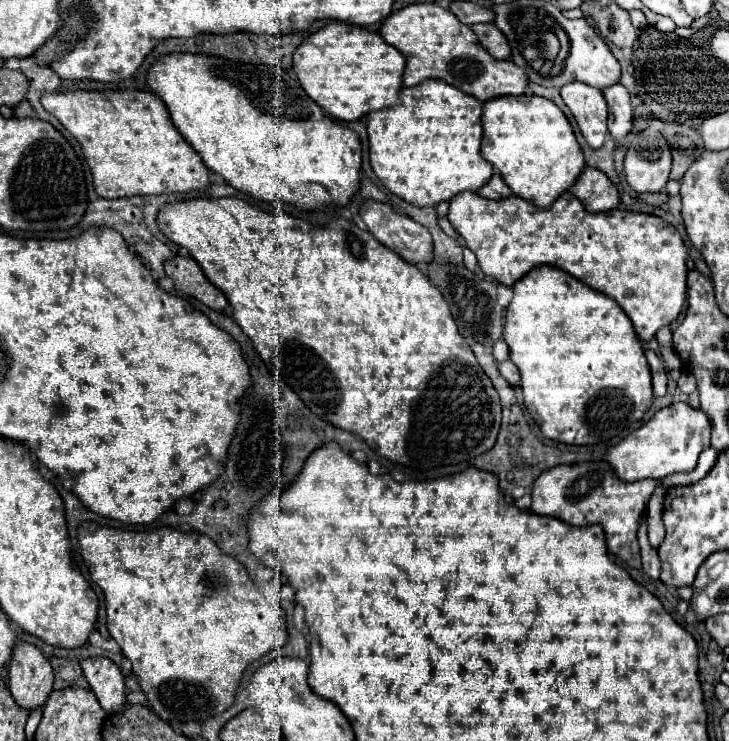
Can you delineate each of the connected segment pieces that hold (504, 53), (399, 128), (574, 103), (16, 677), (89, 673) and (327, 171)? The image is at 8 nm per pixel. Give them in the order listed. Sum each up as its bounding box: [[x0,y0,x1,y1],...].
[[471,24,511,60],[365,80,493,206],[561,82,607,148],[7,642,53,710],[81,656,125,714],[147,54,361,210]]

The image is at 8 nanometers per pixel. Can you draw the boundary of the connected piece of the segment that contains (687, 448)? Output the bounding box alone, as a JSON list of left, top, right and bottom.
[605,402,711,482]

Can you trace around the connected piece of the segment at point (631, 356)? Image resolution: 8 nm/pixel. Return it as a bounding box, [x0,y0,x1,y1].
[503,264,653,446]

